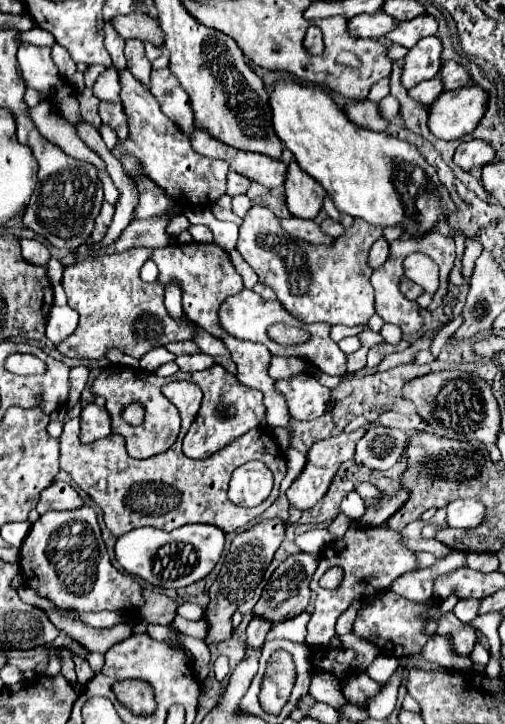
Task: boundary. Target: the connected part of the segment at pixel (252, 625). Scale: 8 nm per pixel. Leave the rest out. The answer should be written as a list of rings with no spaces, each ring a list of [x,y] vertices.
[[[253,618],[247,626],[247,640],[245,640],[245,650],[259,650],[267,638],[271,624],[261,618]]]

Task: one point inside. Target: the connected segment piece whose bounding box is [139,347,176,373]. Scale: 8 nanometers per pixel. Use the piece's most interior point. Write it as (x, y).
(157, 356)

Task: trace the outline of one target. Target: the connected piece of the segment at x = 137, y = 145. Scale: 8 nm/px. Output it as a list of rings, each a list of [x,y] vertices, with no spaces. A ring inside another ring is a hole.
[[[123,70],[119,78],[121,102],[129,122],[129,138],[125,142],[117,142],[113,156],[117,150],[133,154],[133,158],[141,162],[141,170],[145,170],[145,174],[149,174],[149,178],[153,178],[153,182],[175,200],[181,200],[189,206],[211,206],[217,202],[227,190],[227,162],[197,154],[189,138],[159,110],[159,102],[153,98],[153,94],[149,94],[149,88],[137,82],[129,70]]]

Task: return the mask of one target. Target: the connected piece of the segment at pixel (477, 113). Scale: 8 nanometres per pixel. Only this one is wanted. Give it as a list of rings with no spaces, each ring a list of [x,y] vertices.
[[[477,86],[441,92],[429,106],[429,130],[441,140],[457,140],[471,134],[485,114],[487,94]]]

